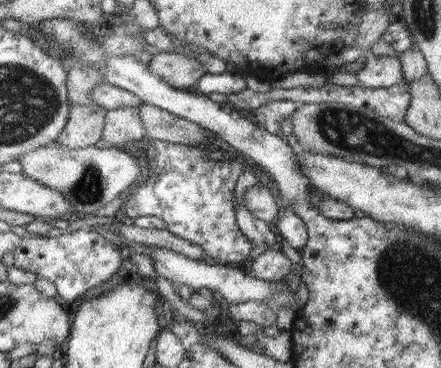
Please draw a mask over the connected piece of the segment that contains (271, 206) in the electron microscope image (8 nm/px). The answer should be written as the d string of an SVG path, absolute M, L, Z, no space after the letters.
M261 183L246 188L243 197L244 204L251 215L269 226L275 218L279 218L283 213L275 196Z

